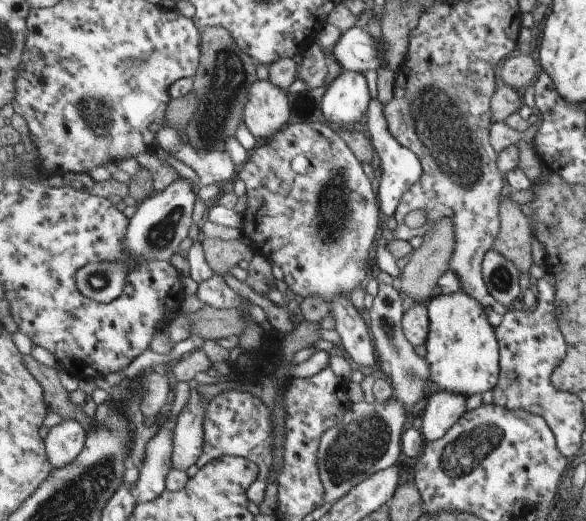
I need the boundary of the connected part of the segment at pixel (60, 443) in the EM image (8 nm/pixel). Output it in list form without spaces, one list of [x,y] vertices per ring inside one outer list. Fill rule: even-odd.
[[[73,419],[63,420],[49,430],[46,447],[50,461],[55,468],[71,464],[85,451],[88,432]]]

